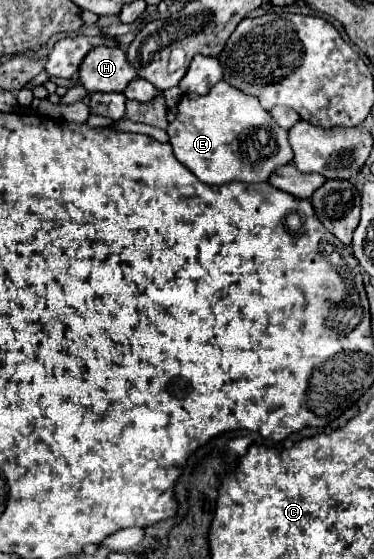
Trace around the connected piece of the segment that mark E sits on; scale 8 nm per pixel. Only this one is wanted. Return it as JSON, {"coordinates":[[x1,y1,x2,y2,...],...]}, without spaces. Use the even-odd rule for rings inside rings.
{"coordinates":[[219,81,207,95,187,93,177,105,177,117,167,127,169,143,177,161,181,161,199,181,207,185,223,185,229,181,263,183,271,171,293,163,293,151,287,131,263,111,259,99],[265,133,265,145,261,141]]}

